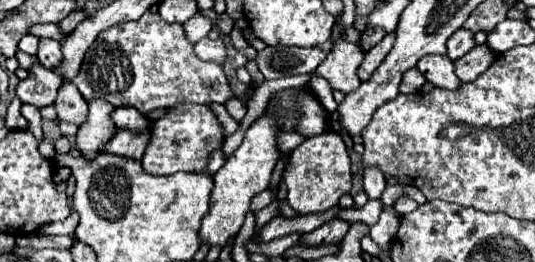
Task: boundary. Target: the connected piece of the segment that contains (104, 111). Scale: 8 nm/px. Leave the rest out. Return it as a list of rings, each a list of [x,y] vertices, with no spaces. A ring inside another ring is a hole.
[[[92,99],[92,103],[88,103],[88,117],[76,133],[76,147],[84,159],[96,159],[100,149],[116,135],[118,129],[112,121],[114,111],[116,107],[104,103],[104,99]]]

